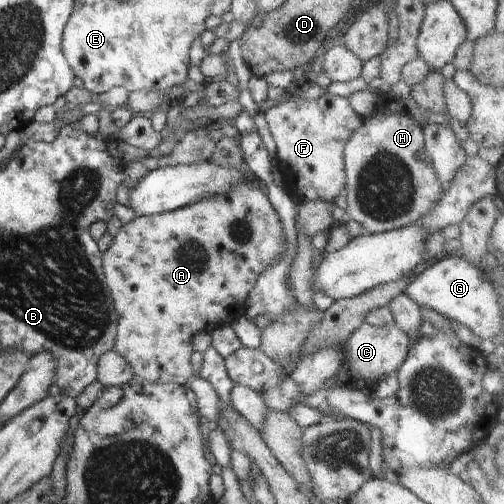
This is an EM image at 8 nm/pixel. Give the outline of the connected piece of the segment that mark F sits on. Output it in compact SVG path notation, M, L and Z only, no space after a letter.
M333 88L324 89L322 95L311 101L287 98L274 107L263 111L268 129L276 143L276 166L283 174L289 192L302 201L326 200L334 202L344 191L346 184L344 147L352 134L362 126L363 119L352 110L347 97L340 96Z

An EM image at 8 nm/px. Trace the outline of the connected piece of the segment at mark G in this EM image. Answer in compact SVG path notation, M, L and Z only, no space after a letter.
M461 253L452 256L442 256L440 260L432 263L430 268L413 276L409 282L405 294L420 308L436 310L448 320L454 320L468 330L472 330L476 336L495 353L503 351L501 337L501 311L493 288L493 282L489 275L480 267L464 260Z

